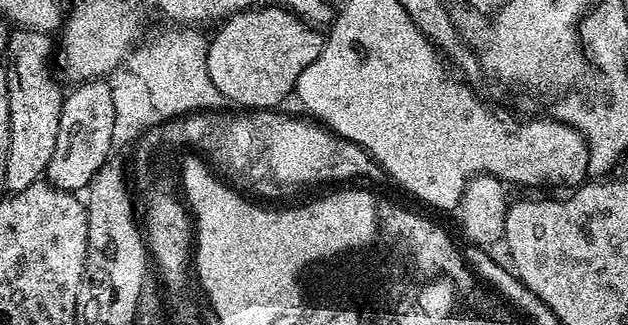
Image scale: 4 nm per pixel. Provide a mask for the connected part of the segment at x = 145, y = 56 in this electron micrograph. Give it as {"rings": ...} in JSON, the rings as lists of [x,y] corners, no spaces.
{"rings":[[[195,27],[165,28],[169,29],[159,31],[135,45],[125,60],[125,67],[133,67],[145,79],[155,105],[165,113],[172,113],[175,119],[220,108],[223,98],[207,71],[208,38]]]}

